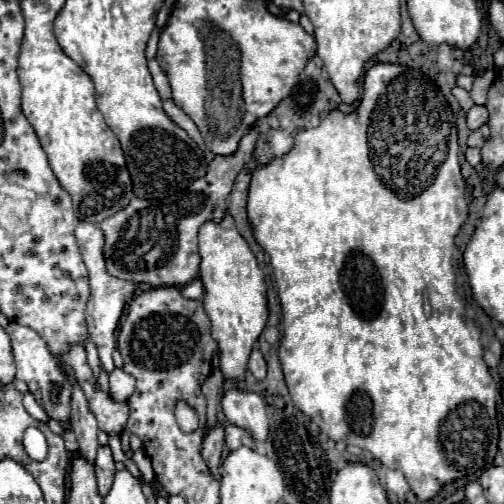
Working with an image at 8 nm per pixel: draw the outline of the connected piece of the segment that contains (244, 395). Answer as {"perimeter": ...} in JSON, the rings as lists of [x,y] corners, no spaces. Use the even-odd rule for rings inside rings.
{"perimeter":[[[228,389],[222,397],[222,409],[230,423],[244,427],[256,441],[264,441],[268,435],[266,403],[254,391]]]}

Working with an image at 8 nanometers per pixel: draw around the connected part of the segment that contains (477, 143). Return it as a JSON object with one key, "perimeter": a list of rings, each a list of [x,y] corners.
{"perimeter":[[[484,125],[484,127],[476,129],[476,131],[472,131],[470,137],[468,137],[468,147],[478,147],[478,149],[482,149],[484,143],[486,143],[486,139],[488,139],[488,135],[490,135],[488,125]]]}

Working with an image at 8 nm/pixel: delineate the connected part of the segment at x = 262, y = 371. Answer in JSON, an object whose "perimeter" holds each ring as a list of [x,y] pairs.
{"perimeter":[[[254,347],[252,355],[248,359],[248,371],[256,377],[256,379],[264,379],[266,377],[266,361],[262,357],[262,353]]]}

